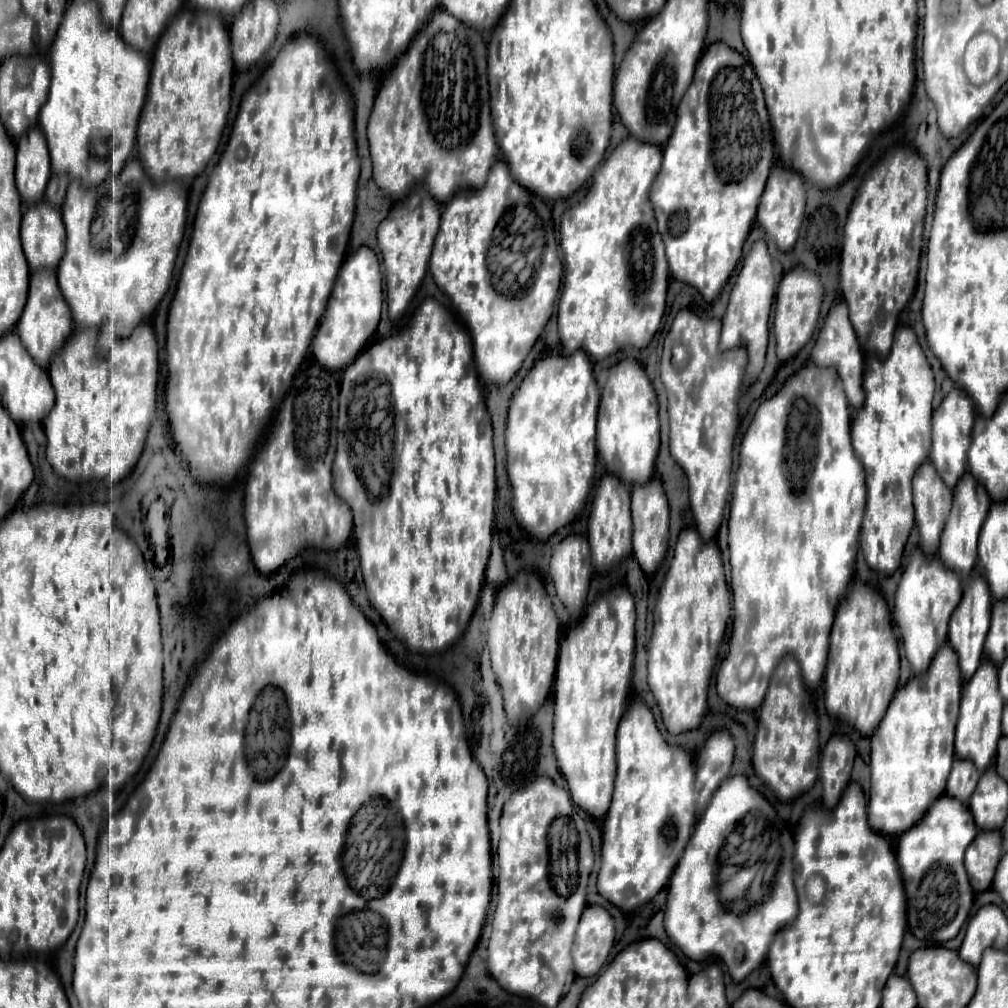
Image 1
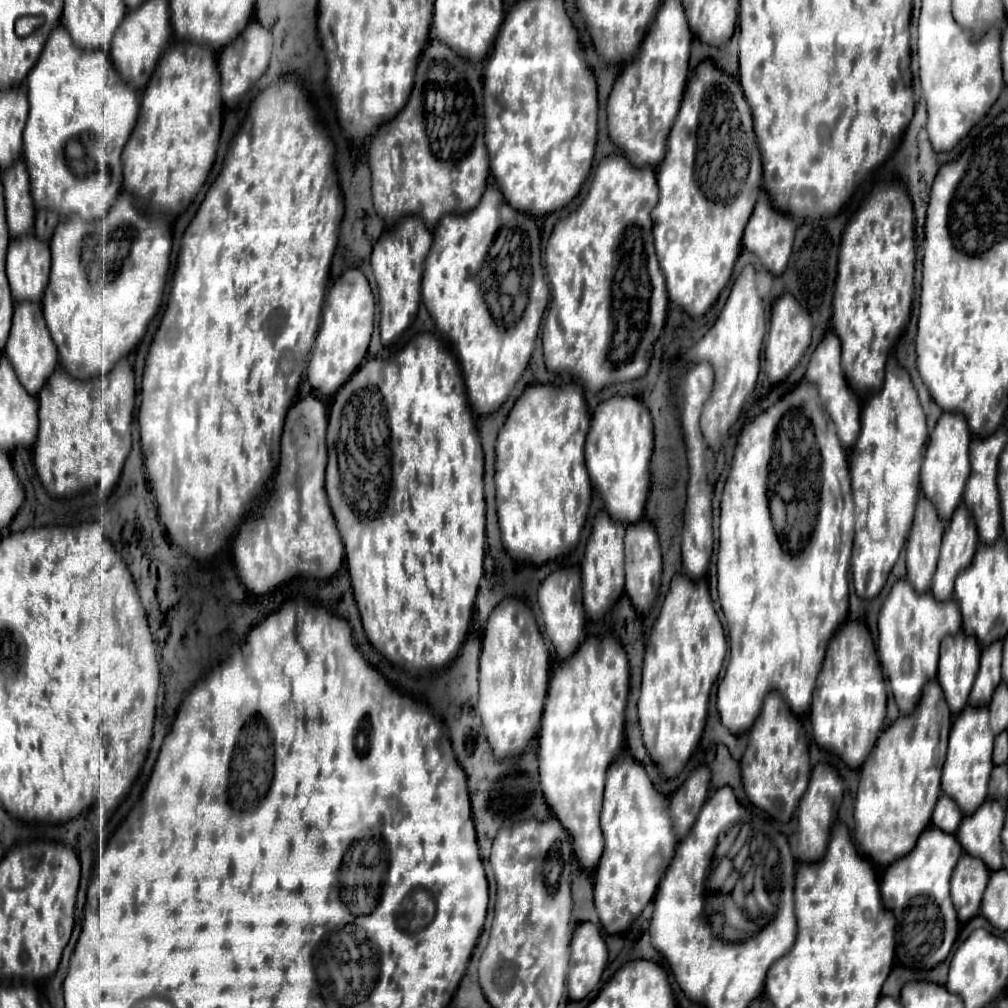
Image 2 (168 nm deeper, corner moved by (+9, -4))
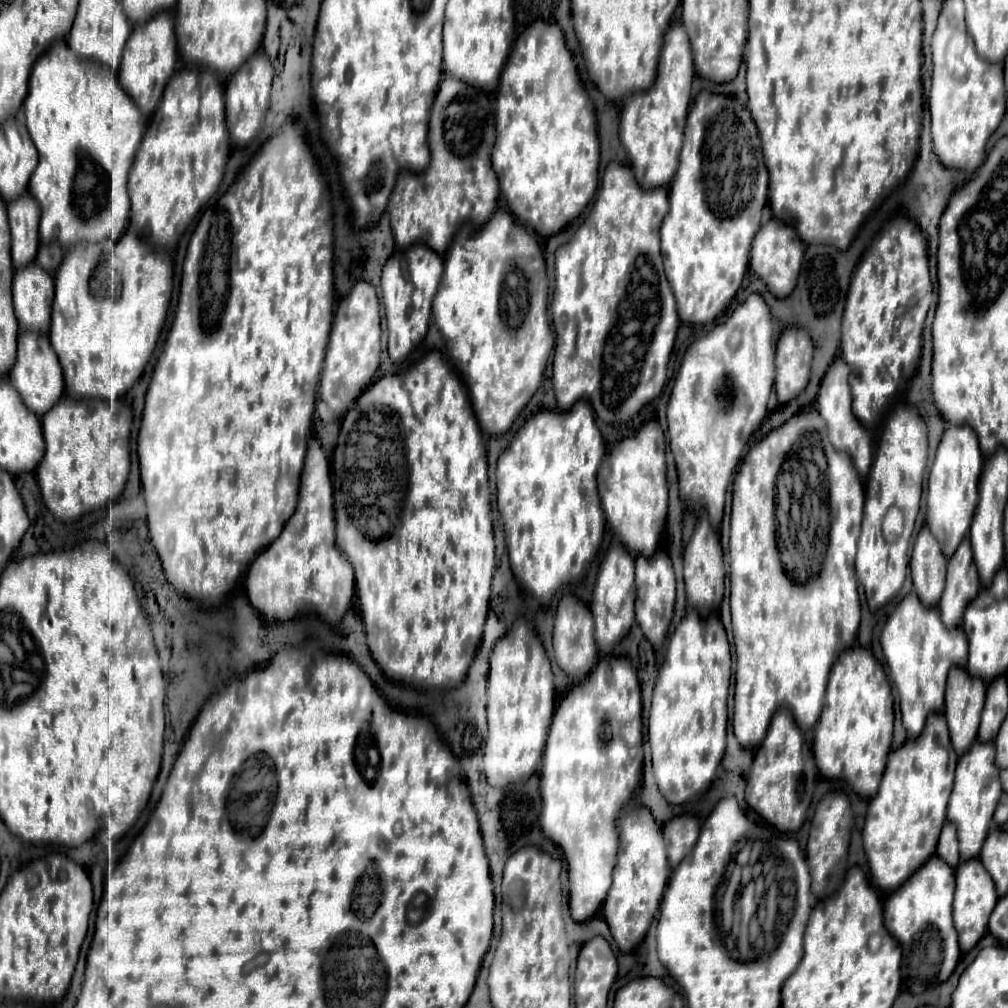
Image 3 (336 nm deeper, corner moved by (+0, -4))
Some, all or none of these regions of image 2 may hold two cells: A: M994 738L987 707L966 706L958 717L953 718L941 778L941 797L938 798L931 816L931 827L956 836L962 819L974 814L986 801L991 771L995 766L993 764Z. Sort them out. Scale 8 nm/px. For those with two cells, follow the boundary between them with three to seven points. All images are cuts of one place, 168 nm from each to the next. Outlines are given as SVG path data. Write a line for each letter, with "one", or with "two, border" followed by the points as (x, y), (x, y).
A: two, border (941, 794), (945, 794), (958, 807), (963, 817)

